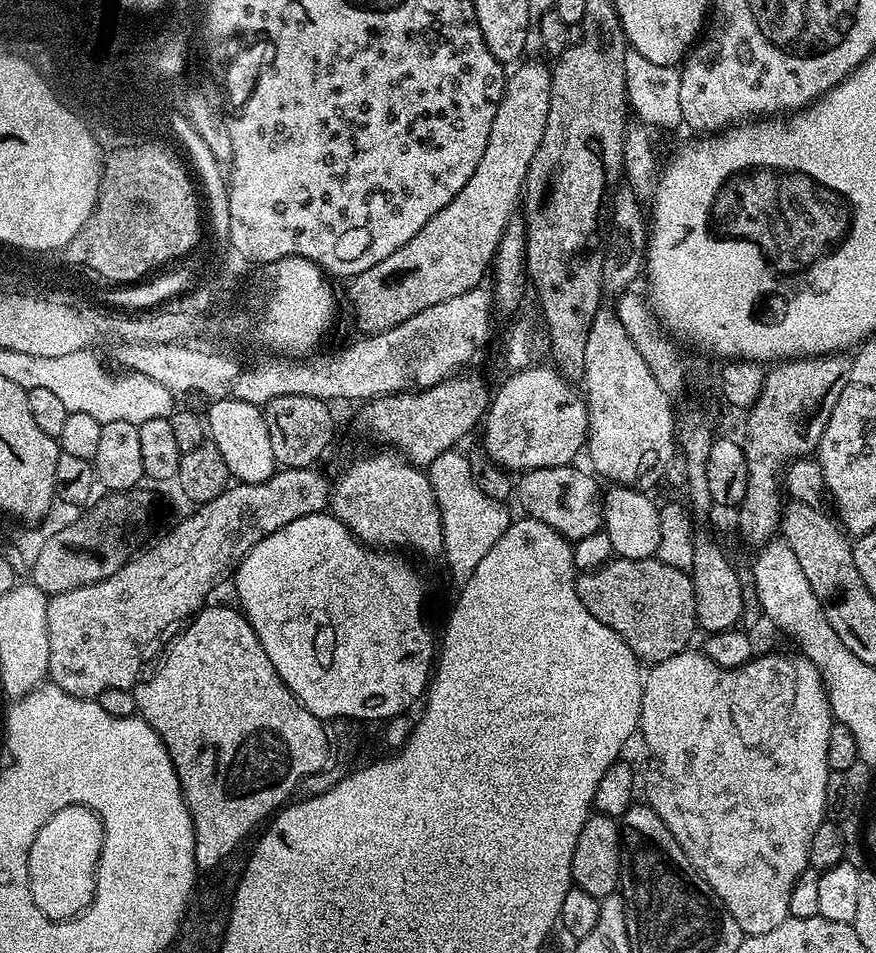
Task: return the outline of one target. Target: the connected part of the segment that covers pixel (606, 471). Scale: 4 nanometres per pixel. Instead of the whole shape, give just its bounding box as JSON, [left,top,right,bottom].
[582,310,677,489]

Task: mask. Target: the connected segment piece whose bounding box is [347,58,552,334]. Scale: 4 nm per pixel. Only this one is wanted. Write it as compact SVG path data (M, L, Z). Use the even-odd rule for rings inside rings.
M528 58L517 63L513 67L517 68L505 79L490 138L486 138L486 150L482 150L482 158L478 158L478 166L474 166L466 186L406 246L347 281L348 312L356 323L357 333L388 331L428 306L481 287L480 279L483 276L485 279L498 242L508 221L513 219L512 211L515 208L517 211L521 203L526 170L530 170L534 150L538 150L538 142L546 134L552 69L536 60Z

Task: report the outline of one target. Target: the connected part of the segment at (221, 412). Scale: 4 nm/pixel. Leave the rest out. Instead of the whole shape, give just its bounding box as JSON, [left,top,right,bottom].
[206,400,278,484]

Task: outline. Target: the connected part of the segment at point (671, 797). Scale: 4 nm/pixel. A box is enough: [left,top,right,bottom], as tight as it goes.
[638,651,834,936]

